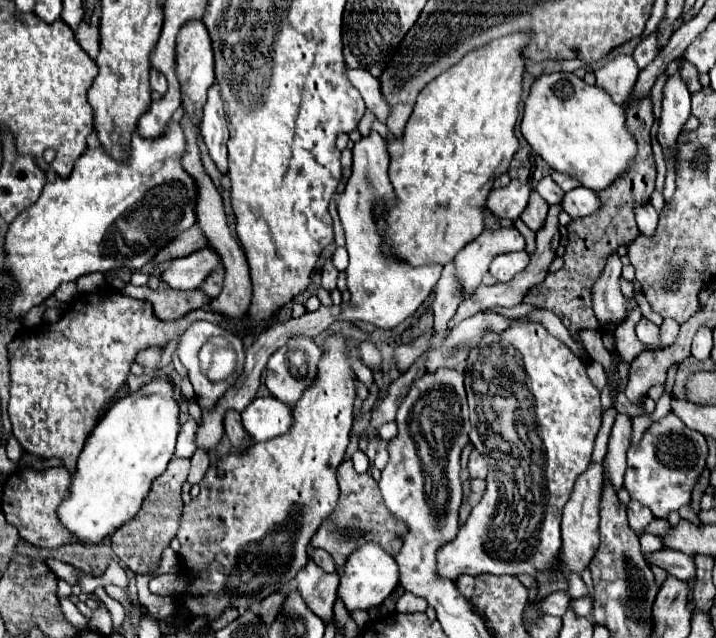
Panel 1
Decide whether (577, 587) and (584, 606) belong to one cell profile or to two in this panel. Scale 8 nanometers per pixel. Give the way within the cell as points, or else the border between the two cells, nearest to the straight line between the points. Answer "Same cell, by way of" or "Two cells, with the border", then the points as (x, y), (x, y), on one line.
Two cells, with the border (572, 600), (580, 599), (581, 597), (586, 597), (588, 594), (590, 594)

